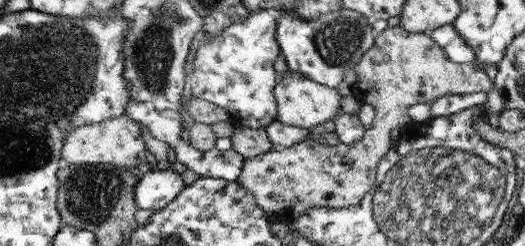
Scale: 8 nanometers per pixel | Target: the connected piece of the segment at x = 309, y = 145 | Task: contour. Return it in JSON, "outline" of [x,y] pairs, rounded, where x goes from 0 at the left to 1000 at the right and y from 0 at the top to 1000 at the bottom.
{"outline":[[[760,106],[724,130],[720,159],[714,163],[714,187],[690,232],[690,256],[678,260],[674,285],[680,297],[680,358],[695,378],[686,407],[691,419],[701,415],[714,443],[709,508],[693,537],[688,569],[672,589],[648,577],[644,593],[623,593],[606,569],[585,561],[573,585],[518,606],[507,626],[465,650],[463,691],[450,736],[491,801],[491,825],[509,862],[539,890],[545,911],[590,846],[674,841],[691,801],[701,797],[716,736],[722,659],[749,593],[745,533],[758,524],[758,512],[773,512],[783,488],[775,455],[781,431],[821,419],[829,398],[853,386],[931,382],[931,366],[939,366],[935,317],[924,309],[924,293],[907,272],[905,252],[874,260],[859,248],[815,130],[775,130]]]}

